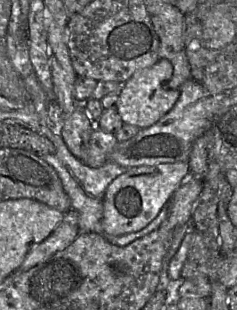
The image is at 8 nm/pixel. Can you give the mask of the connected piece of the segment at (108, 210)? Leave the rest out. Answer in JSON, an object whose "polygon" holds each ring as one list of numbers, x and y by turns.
{"polygon":[[188,161,140,166,127,169,107,187,104,195,102,226,104,233,122,236,143,230,159,214,174,192,188,179]]}

